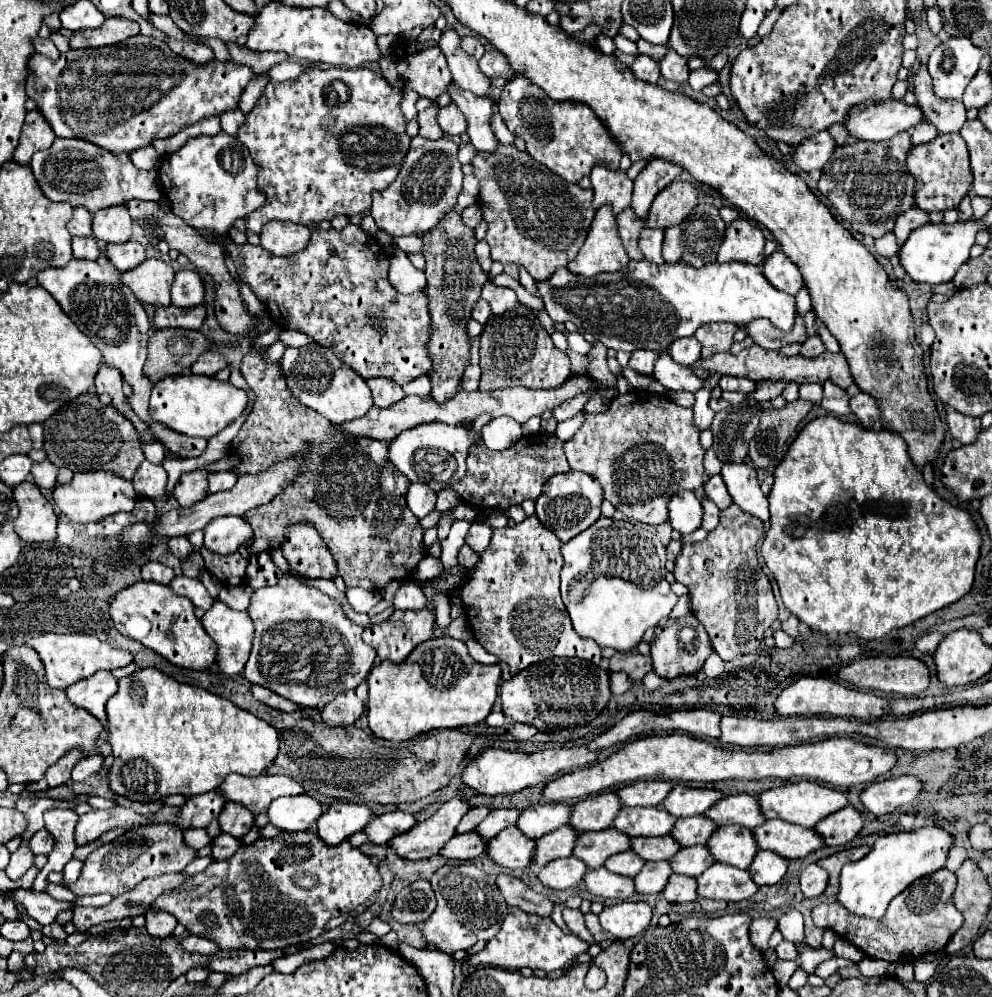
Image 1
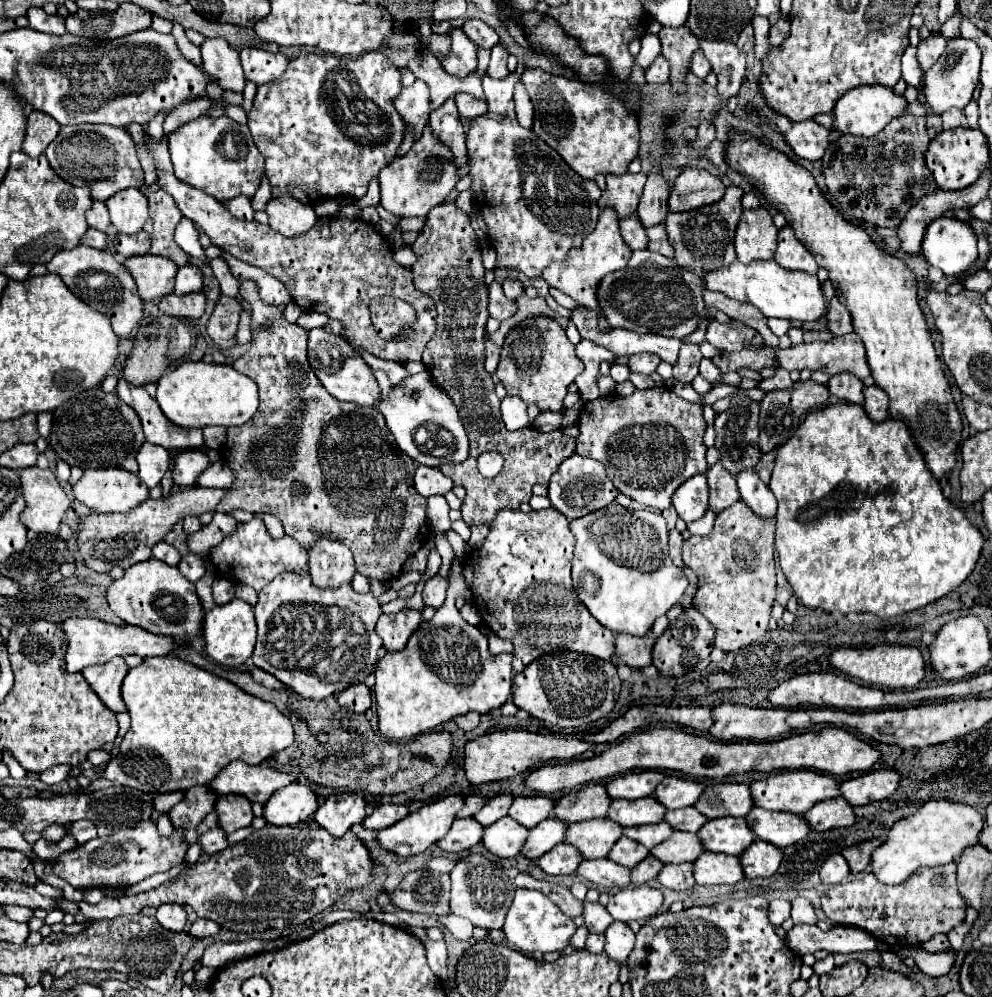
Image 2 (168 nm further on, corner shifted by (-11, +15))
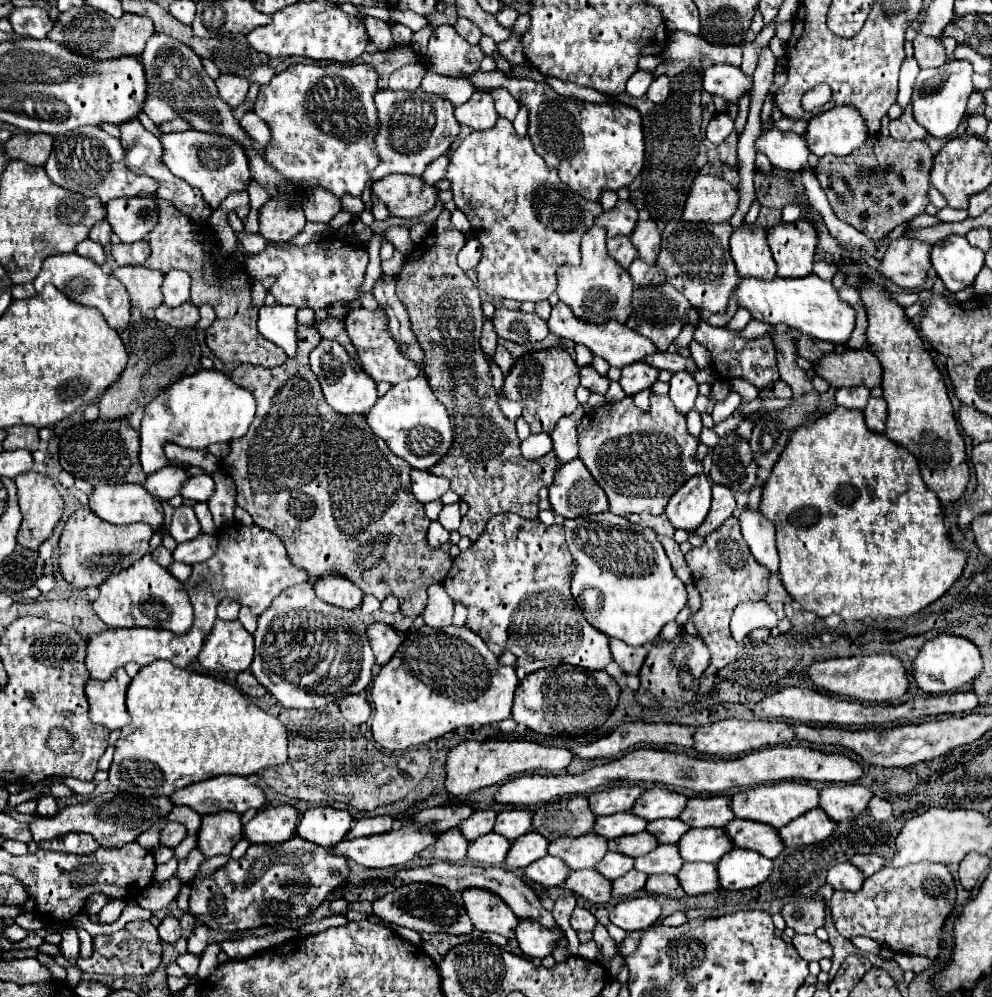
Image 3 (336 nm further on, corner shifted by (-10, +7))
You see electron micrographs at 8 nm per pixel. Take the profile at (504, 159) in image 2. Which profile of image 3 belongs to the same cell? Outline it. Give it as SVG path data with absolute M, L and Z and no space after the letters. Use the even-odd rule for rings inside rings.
M499 116L495 126L491 130L477 130L477 132L471 132L463 142L461 146L453 152L451 156L451 162L449 162L449 170L447 170L447 180L451 180L451 190L453 190L453 200L457 204L457 208L469 218L471 226L473 226L473 232L477 236L477 240L483 244L483 258L479 262L479 266L475 268L477 274L479 274L479 288L483 288L491 298L513 298L513 300L519 300L519 302L525 302L525 300L531 300L531 302L541 302L541 300L547 300L553 290L555 290L555 270L561 266L561 264L579 264L581 260L581 236L593 226L593 220L595 216L599 216L603 212L601 204L599 202L591 202L591 200L585 200L583 196L579 196L577 192L573 192L567 184L561 182L559 178L559 172L557 168L549 168L545 164L545 160L535 152L533 144L531 144L531 138L529 136L517 136L517 132L513 130L513 124L511 120Z

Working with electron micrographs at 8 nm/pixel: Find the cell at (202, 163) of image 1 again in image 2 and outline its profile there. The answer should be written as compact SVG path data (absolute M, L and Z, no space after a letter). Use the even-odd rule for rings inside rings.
M226 116L222 118L196 118L170 136L170 154L176 178L208 192L224 202L240 194L252 198L264 174L264 156L260 156L248 126L242 126Z

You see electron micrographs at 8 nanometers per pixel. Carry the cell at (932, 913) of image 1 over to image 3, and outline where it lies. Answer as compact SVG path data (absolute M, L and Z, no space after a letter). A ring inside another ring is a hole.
M909 864L907 868L885 866L865 878L859 892L835 892L829 910L841 936L867 936L893 952L937 958L943 946L941 928L953 912L955 880L943 864Z

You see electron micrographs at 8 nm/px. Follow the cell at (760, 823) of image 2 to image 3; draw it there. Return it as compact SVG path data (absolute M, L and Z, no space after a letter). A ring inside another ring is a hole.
M735 818L735 820L731 820L731 824L725 826L725 830L731 836L731 840L735 842L735 846L747 848L747 850L757 850L759 854L763 854L765 858L771 858L771 860L775 860L785 848L783 840L779 838L779 830L771 828L767 824Z

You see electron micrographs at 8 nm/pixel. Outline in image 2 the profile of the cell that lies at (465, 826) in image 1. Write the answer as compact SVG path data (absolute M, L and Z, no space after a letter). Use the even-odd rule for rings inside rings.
M470 794L470 796L466 796L466 800L464 800L464 808L458 812L458 816L456 818L468 818L468 816L474 816L482 806L484 806L484 798L482 796L476 796L476 794Z

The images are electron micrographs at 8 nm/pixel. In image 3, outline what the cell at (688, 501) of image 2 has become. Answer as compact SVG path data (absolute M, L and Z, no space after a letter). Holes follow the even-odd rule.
M699 474L687 480L687 484L683 484L683 488L675 492L675 496L671 496L665 514L669 516L675 528L693 532L703 524L709 506L711 506L711 482L707 480L705 474Z

